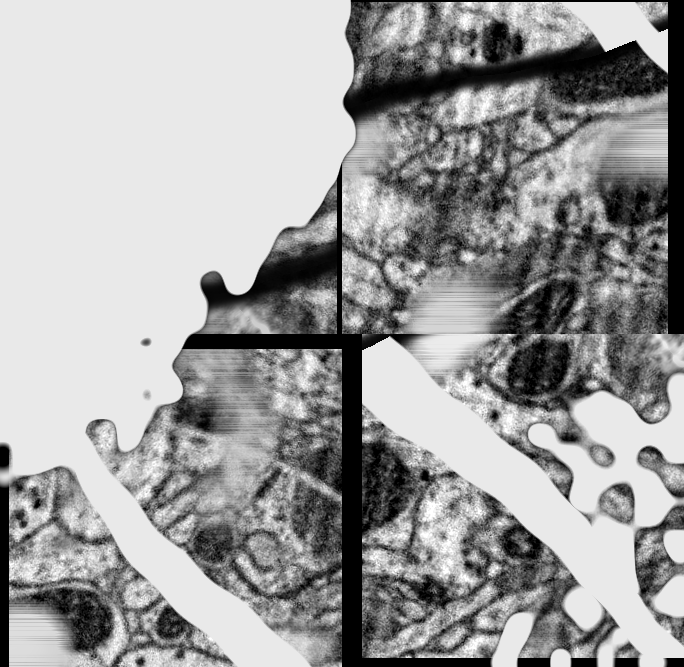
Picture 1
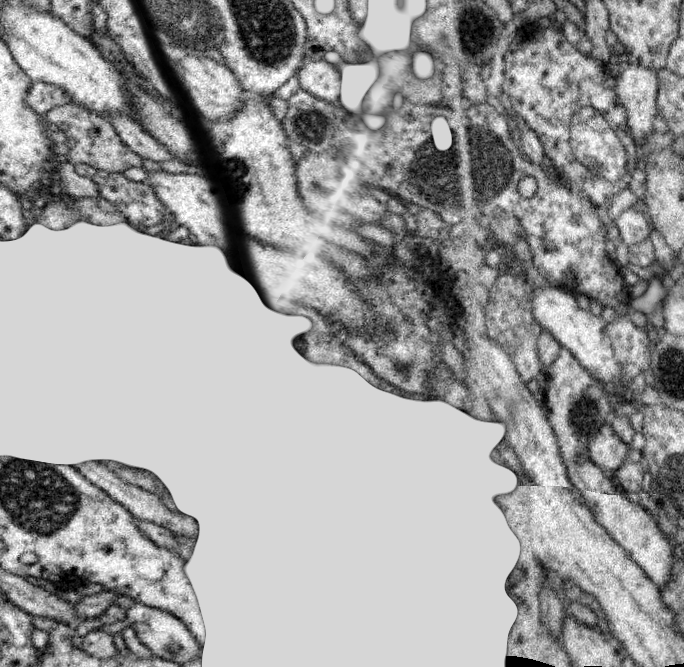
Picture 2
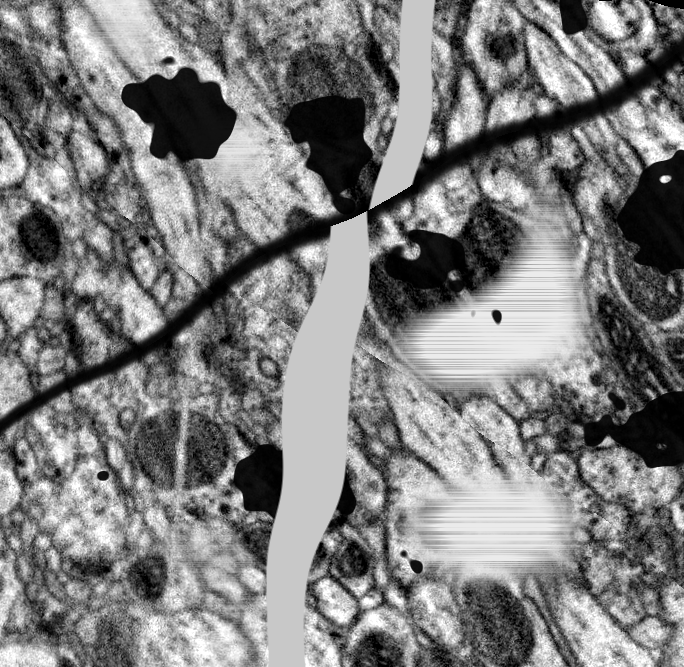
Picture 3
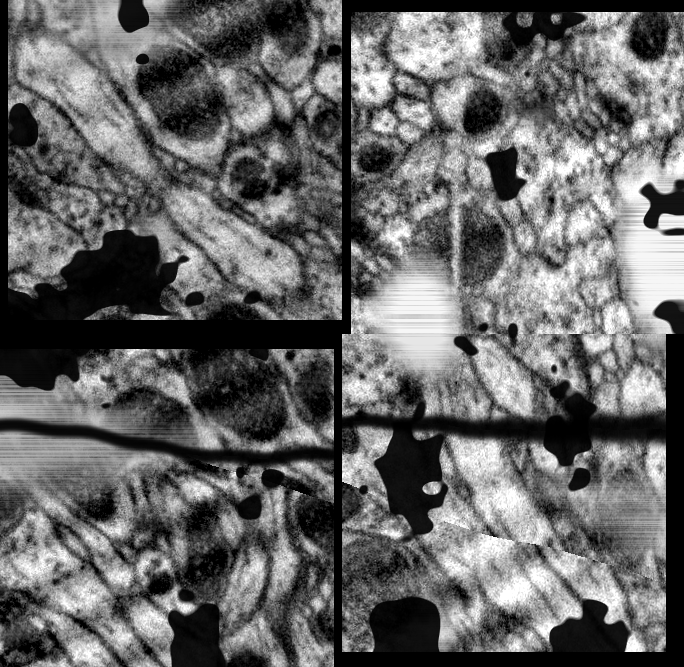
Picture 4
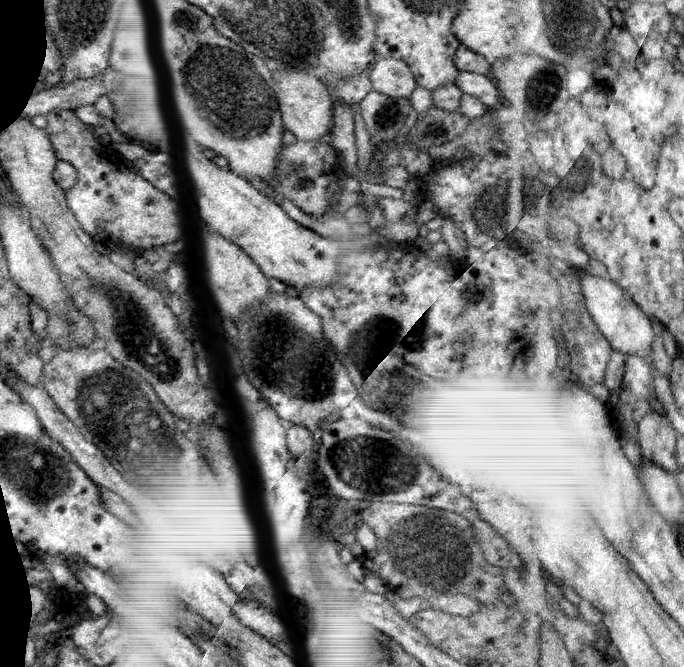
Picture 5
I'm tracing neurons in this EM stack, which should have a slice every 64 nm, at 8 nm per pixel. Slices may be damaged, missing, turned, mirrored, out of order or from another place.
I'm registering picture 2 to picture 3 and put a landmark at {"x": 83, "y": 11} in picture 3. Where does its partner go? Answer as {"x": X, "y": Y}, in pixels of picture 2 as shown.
{"x": 662, "y": 587}

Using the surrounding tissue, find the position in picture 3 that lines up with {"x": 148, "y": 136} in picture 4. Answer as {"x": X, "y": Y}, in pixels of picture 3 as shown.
{"x": 530, "y": 582}

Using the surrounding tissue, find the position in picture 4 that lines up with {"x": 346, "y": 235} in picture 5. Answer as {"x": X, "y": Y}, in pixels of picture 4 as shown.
{"x": 298, "y": 242}

